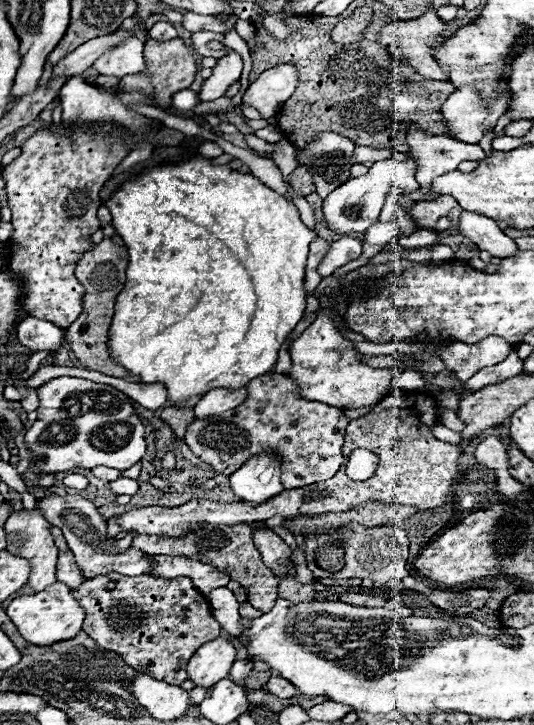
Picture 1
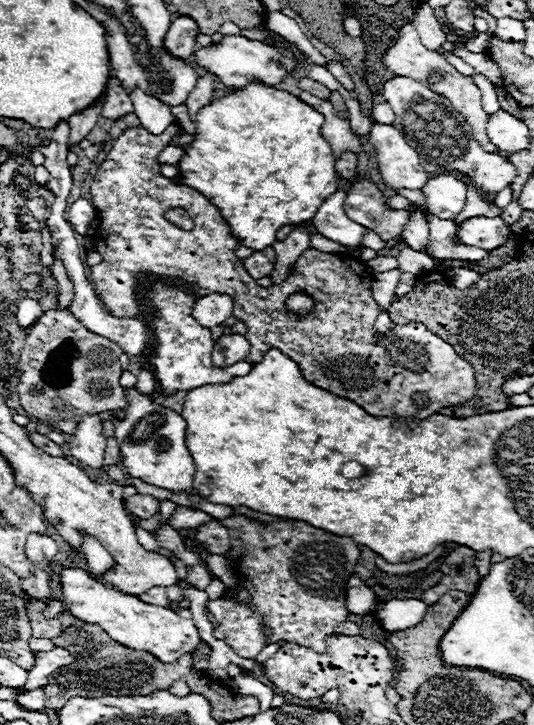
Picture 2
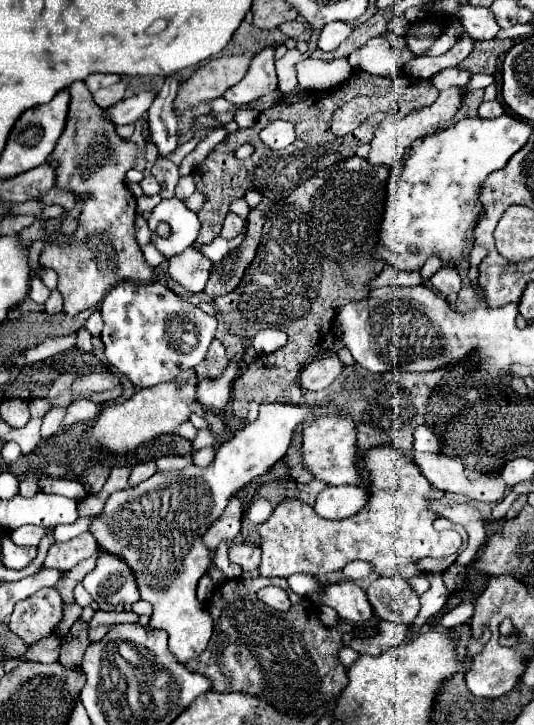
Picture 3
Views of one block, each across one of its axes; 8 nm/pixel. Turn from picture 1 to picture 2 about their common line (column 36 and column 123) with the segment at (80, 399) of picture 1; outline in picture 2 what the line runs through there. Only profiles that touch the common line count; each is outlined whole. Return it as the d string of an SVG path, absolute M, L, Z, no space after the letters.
M134 386L126 388L124 394L128 400L128 406L118 412L124 412L126 418L124 420L120 420L116 416L112 418L114 438L116 438L120 454L122 454L124 472L128 472L132 478L140 478L146 484L154 484L158 488L166 488L172 492L186 492L188 498L196 504L196 508L204 510L206 514L210 514L218 520L232 516L234 512L230 506L206 502L192 488L194 462L192 462L192 456L186 448L186 420L178 412L156 404L148 394L138 392Z

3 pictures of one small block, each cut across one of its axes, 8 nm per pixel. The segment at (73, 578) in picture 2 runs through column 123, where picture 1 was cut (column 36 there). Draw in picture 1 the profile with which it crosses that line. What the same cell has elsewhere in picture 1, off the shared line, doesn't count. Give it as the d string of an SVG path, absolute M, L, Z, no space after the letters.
M56 582L42 592L22 594L14 598L10 606L6 608L6 614L14 622L14 626L24 636L26 642L36 644L36 646L50 646L52 642L74 638L82 628L82 620L86 612L80 608L78 600L72 596L72 590L66 584Z

